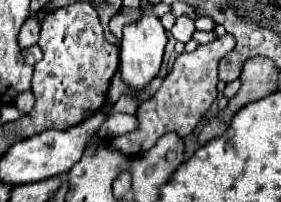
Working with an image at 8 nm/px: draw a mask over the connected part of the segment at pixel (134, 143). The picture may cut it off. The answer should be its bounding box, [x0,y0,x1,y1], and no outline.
[111,35,235,157]

